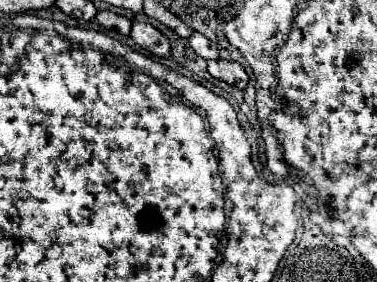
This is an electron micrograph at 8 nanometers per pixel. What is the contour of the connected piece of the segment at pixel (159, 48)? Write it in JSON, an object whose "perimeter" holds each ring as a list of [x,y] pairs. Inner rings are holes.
{"perimeter":[[[133,22],[131,26],[131,38],[145,50],[153,52],[155,56],[167,56],[169,54],[169,40],[149,22]]]}

